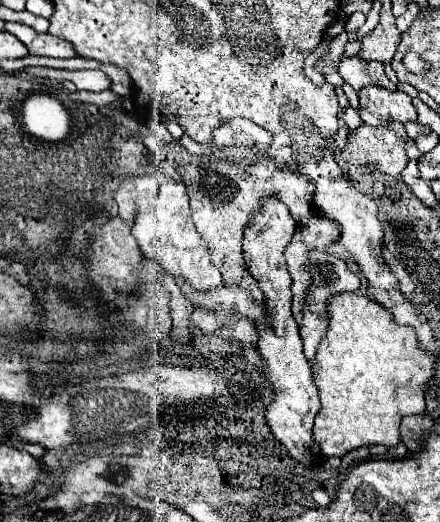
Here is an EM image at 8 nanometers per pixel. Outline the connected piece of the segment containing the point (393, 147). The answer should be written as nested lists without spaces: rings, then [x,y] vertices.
[[[360,125],[354,129],[342,151],[350,164],[360,166],[374,163],[392,177],[400,177],[402,169],[409,162],[406,157],[406,138],[386,126]]]

